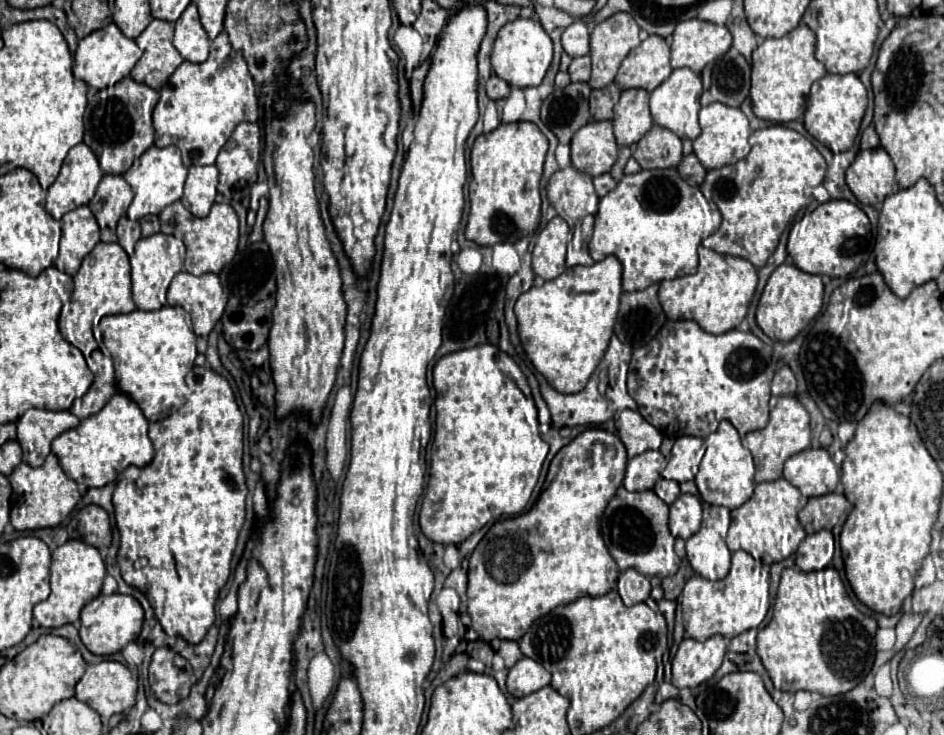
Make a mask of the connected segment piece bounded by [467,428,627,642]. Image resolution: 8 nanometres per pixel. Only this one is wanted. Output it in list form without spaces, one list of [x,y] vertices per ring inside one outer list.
[[[589,428],[563,446],[551,460],[545,488],[537,504],[515,518],[499,520],[483,536],[469,558],[469,586],[467,586],[467,612],[473,630],[485,640],[493,638],[517,642],[529,626],[549,614],[549,610],[581,598],[581,594],[603,596],[617,588],[619,570],[613,562],[599,530],[599,518],[607,502],[623,484],[627,466],[627,452],[621,438],[603,428]]]

